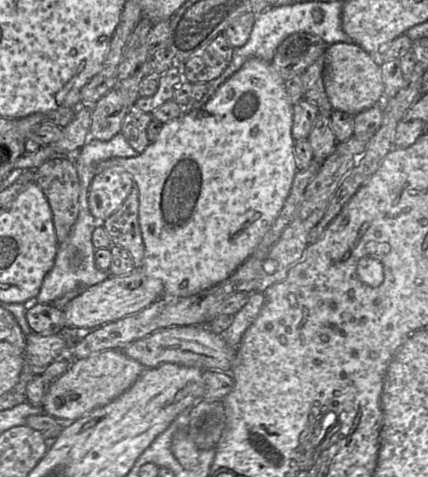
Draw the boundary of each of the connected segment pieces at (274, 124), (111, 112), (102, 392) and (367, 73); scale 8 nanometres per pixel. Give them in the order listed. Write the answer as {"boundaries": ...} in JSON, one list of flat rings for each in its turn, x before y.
{"boundaries":[[[254,57,247,60,225,81,205,105,191,112,182,113,178,118,165,123,157,139,150,142,138,156,111,158,97,165,96,174,107,168,121,168,134,180,134,185,139,192,138,218,145,248,142,268,148,277,160,279,163,282,162,298,185,298,210,289,228,279,253,254,256,246,282,210,298,171,294,154,295,140,292,137,293,106,285,88,285,80,270,62]],[[111,89,92,105,92,118,89,139,108,141,119,132,129,111,123,97]],[[104,350,88,358,72,361,68,370,50,384,41,407,49,416,75,421,121,396,146,369,122,350]],[[336,43,325,51,324,86,334,110,352,116,380,105,384,100,384,84,376,58,355,43]]]}

